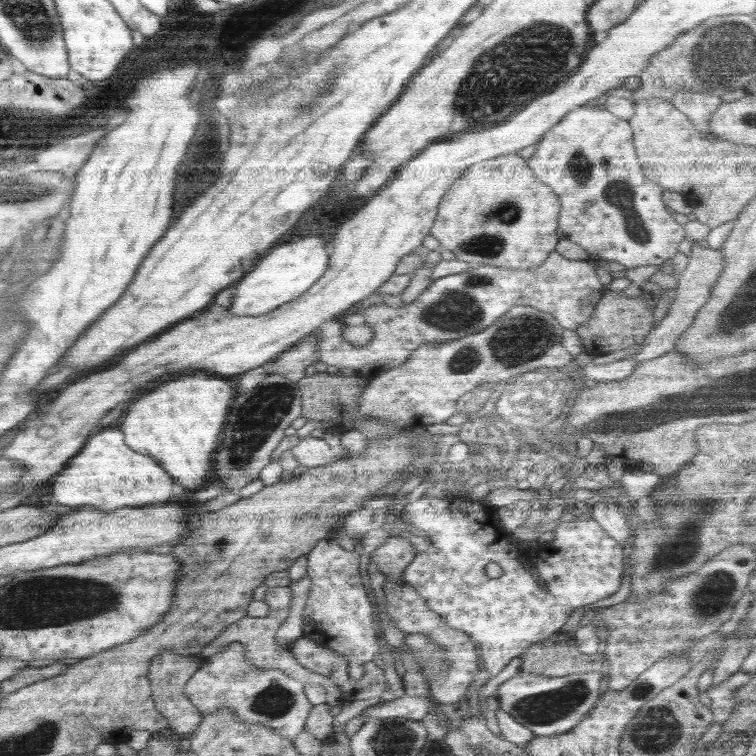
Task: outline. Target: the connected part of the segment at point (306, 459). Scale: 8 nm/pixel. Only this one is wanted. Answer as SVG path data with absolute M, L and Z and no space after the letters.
M304 437L290 449L301 469L314 468L342 458L340 449L332 448L324 439Z

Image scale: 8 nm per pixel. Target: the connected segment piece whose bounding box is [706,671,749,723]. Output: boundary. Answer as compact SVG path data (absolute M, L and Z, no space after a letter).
M738 671L721 683L711 686L706 691L710 698L709 707L714 712L716 722L722 723L728 718L730 713L734 712L738 706L733 700L734 691L738 687L744 686L748 681L749 675L744 671Z

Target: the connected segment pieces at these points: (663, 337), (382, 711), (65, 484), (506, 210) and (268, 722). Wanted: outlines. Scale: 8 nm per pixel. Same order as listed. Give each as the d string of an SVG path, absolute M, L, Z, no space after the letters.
M692 241L691 247L692 255L689 257L688 265L677 273L675 298L666 316L645 336L637 351L633 348L634 355L628 359L644 362L672 351L679 336L692 324L698 309L710 298L713 284L719 279L719 274L724 268L724 253L720 250L702 247L697 241Z
M430 690L419 697L404 694L392 701L372 705L356 717L364 714L370 716L370 719L406 718L422 721L433 706L435 706L435 698Z
M119 425L101 428L54 476L53 502L75 509L92 508L112 512L124 507L169 502L174 496L172 478L151 456L133 451L124 442Z
M508 154L474 164L464 172L464 176L454 184L454 188L444 194L444 200L440 201L430 234L438 240L442 250L454 253L456 259L468 262L471 266L530 270L544 263L561 239L557 225L560 209L558 195L552 193L548 185L536 179L536 175L527 165L527 160L519 154Z
M231 642L222 652L202 660L198 671L188 678L183 693L202 715L217 712L219 708L231 708L238 720L248 725L270 728L282 737L294 741L305 729L305 720L312 710L299 680L280 670L260 670L244 660L241 642Z

